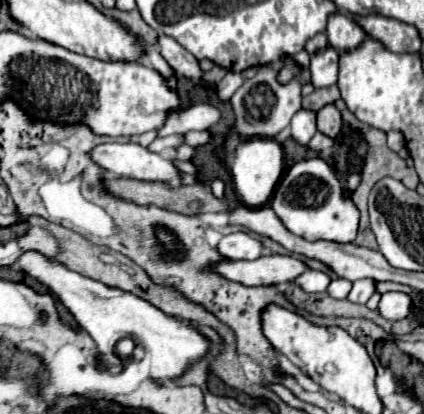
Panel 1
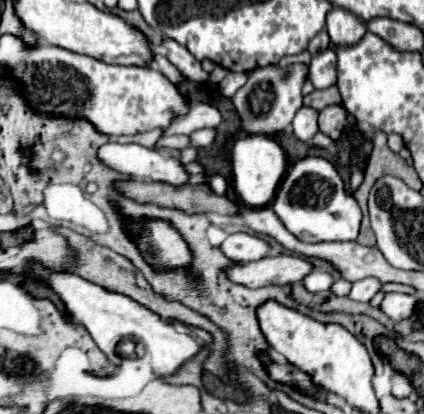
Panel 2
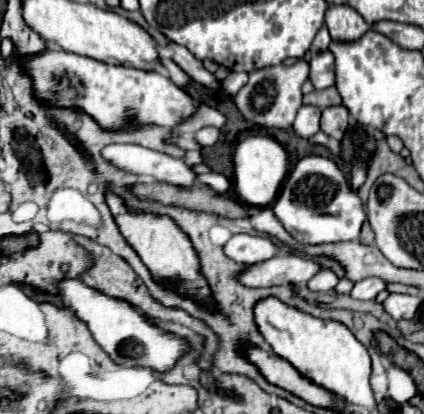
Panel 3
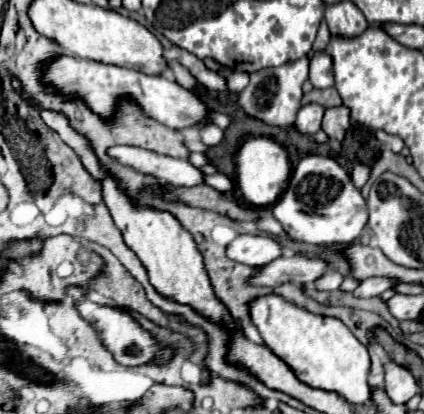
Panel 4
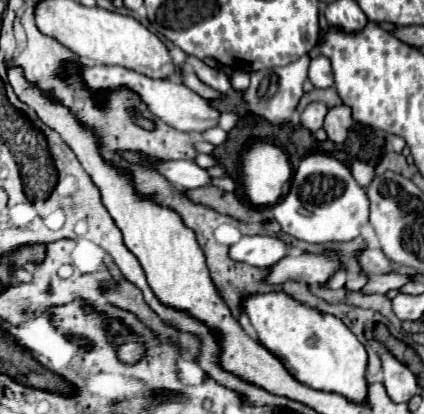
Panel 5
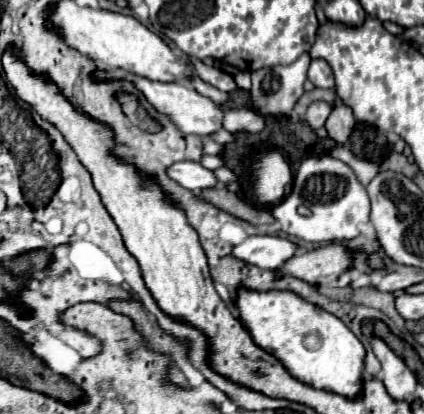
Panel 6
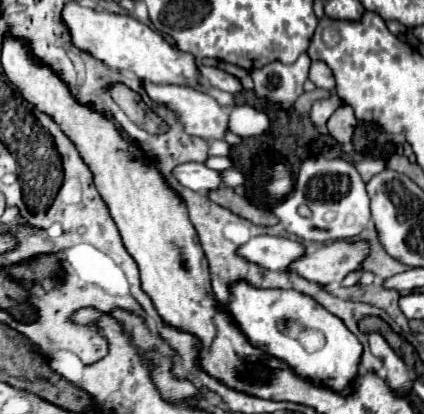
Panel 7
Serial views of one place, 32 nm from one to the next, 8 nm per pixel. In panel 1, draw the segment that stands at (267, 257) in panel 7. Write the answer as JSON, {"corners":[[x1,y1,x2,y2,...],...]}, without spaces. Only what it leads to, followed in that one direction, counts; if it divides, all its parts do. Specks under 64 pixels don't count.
{"corners":[[236,232,236,234,228,234,218,242,218,252,226,258,226,260,256,260,262,254,266,254,264,246,254,240,252,236,248,236,246,232]]}

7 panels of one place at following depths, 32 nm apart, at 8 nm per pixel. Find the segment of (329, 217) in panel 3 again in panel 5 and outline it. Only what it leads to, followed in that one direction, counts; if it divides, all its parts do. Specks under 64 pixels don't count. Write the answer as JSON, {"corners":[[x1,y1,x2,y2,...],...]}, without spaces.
{"corners":[[312,154,298,164,290,182,290,192,274,204,272,216,282,226,282,232,298,240,304,238,316,244,348,242,360,236,362,226,368,222,368,198,340,160]]}

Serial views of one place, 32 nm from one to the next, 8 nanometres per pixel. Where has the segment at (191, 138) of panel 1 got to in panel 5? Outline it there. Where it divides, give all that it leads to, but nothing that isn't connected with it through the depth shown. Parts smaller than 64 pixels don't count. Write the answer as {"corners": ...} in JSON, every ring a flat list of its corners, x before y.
{"corners":[[214,126,214,128,208,128,208,130,204,130,204,132,202,132,202,138,204,138,206,142,210,142,210,144,218,146,218,144,222,144,222,142,226,140,226,132,224,132,222,128]]}

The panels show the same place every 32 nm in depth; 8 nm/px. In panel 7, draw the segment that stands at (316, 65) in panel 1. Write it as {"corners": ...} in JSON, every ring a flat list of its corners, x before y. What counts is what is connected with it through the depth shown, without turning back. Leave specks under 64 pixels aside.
{"corners":[[316,60,312,62,310,66,310,76,308,76,318,88,324,88,324,90,334,90,336,82,334,82,334,76,332,76,332,70,326,66,326,62,322,60]]}

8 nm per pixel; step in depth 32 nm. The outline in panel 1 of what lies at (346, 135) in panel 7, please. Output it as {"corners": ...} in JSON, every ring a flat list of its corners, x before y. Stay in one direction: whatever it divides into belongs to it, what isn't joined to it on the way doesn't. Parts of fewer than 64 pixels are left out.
{"corners":[[326,104,324,108,320,108,316,112,316,126,322,134,330,136,330,138,336,138,340,128,342,128,342,116,340,116,340,110,334,106,334,104]]}

